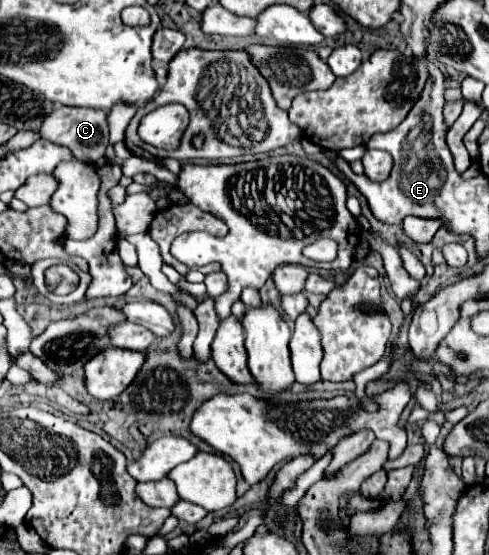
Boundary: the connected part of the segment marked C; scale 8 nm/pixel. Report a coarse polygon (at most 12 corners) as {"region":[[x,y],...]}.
{"region":[[56,106],[40,136],[84,162],[108,148],[102,110]]}

